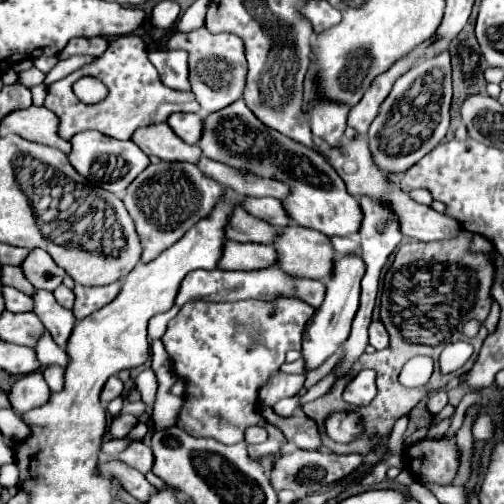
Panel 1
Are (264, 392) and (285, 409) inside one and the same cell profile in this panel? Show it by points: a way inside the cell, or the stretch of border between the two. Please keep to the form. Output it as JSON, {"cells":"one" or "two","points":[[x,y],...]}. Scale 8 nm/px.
{"cells":"two","points":[[274,408],[274,406],[279,401],[282,401],[283,399],[289,397],[295,397],[295,395],[298,395],[301,392],[301,389],[304,388]]}

